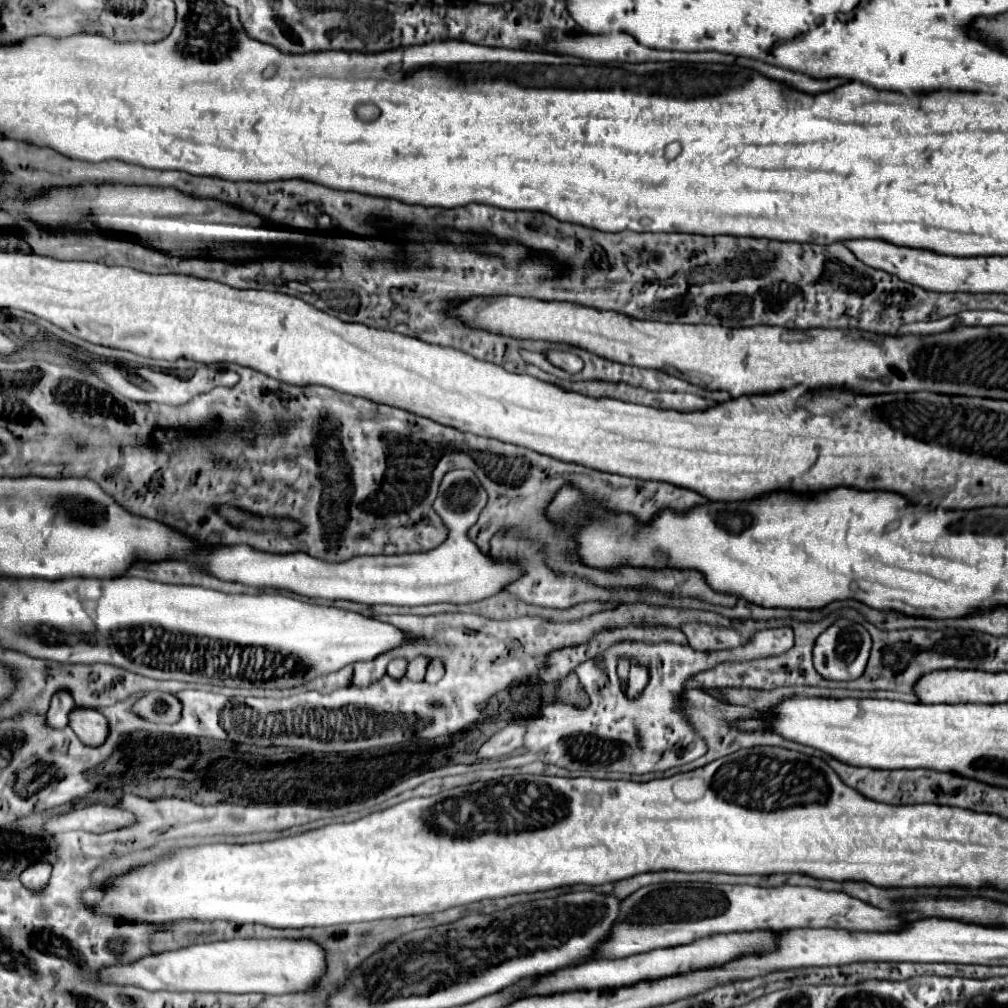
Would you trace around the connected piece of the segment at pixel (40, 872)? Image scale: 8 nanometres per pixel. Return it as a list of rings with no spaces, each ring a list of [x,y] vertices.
[[[34,863],[22,873],[20,881],[30,891],[44,891],[50,881],[50,871],[52,867],[48,863]]]

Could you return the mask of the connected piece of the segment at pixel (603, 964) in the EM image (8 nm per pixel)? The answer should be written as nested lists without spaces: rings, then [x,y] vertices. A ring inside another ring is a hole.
[[[750,931],[750,933],[728,933],[728,935],[712,935],[704,937],[700,941],[694,941],[690,945],[680,945],[672,949],[656,949],[650,953],[626,957],[626,959],[614,959],[614,961],[590,961],[582,963],[580,967],[572,969],[562,969],[554,971],[552,975],[548,973],[542,977],[528,995],[550,995],[558,991],[574,991],[574,989],[598,989],[598,991],[610,991],[616,987],[632,985],[644,979],[656,979],[656,977],[666,977],[666,975],[676,975],[686,969],[698,969],[698,967],[712,967],[726,963],[728,959],[736,959],[748,951],[770,951],[772,949],[772,939],[776,937],[774,931]]]

